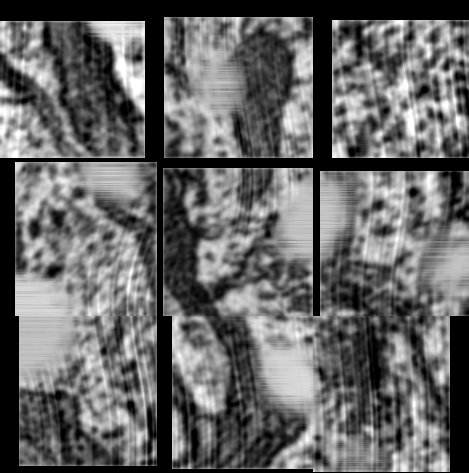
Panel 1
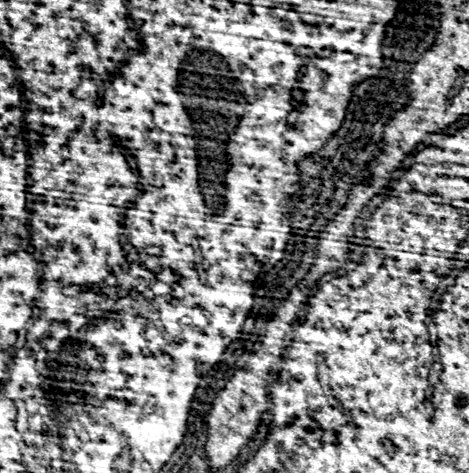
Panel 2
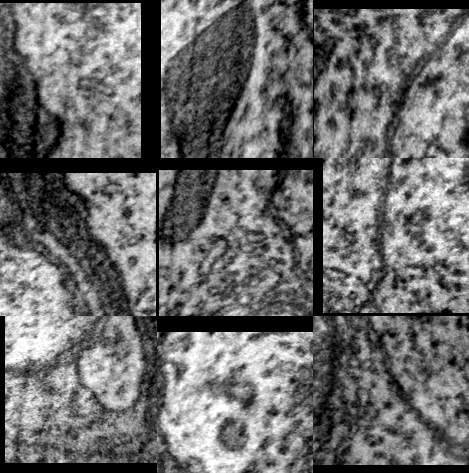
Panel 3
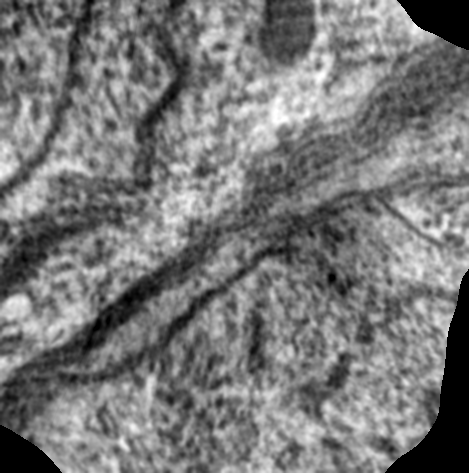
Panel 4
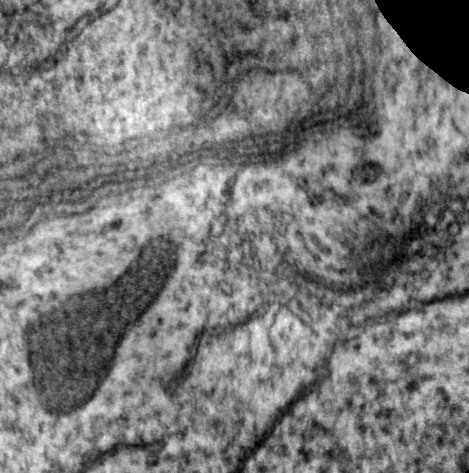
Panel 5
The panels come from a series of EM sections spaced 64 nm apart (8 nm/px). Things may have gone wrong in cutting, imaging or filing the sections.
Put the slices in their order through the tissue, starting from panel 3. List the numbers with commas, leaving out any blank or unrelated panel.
3, 5, 1, 2, 4

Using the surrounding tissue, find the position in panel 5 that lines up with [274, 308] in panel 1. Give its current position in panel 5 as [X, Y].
[265, 216]

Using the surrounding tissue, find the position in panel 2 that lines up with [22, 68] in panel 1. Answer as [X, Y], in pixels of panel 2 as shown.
[442, 133]

